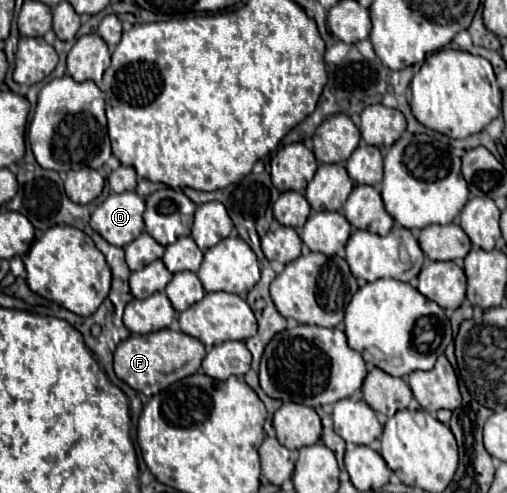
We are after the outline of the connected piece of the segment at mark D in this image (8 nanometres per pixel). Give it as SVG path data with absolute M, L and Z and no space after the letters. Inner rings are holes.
M134 191L112 193L100 203L90 219L90 227L110 245L124 247L144 231L144 199Z

